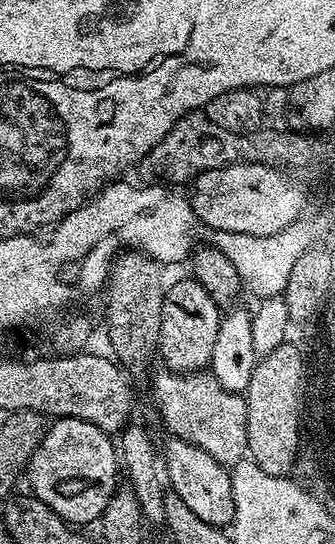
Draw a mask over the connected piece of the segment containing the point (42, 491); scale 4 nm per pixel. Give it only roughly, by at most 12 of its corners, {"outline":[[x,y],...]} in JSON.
{"outline":[[56,417],[30,493],[66,522],[103,517],[121,478],[110,433]]}

